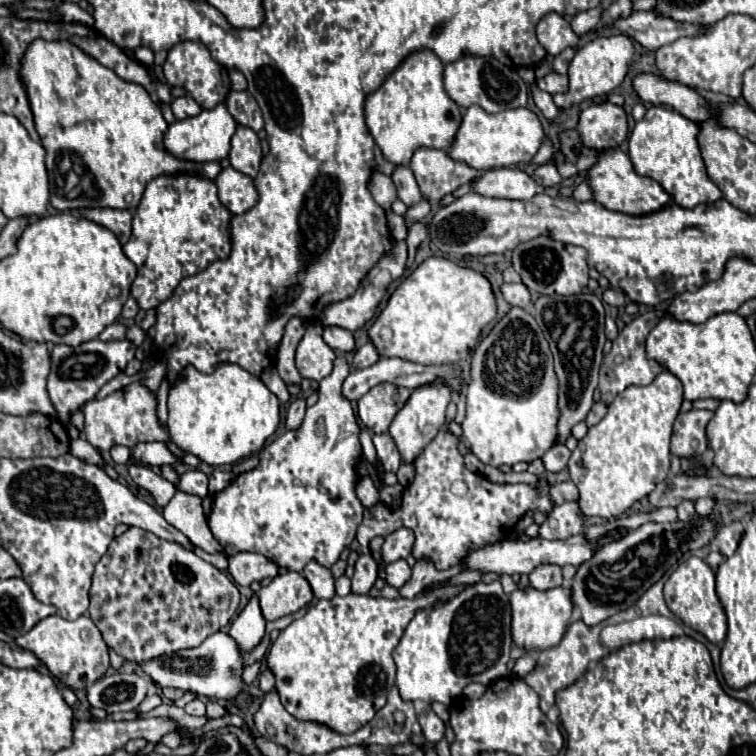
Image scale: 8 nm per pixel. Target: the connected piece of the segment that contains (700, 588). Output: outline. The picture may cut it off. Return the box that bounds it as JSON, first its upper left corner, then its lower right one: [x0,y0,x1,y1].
[663,556,727,644]

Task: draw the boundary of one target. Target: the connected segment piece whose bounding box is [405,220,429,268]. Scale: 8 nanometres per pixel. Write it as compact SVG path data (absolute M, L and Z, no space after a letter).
M419 220L409 224L409 232L407 232L407 240L405 240L407 248L409 248L407 250L407 268L411 268L411 264L415 260L415 254L417 254L417 248L427 238L427 234L429 234L429 224L423 224Z

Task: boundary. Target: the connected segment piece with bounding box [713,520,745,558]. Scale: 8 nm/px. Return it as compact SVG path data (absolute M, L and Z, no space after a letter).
M737 520L737 522L731 522L731 524L721 526L721 528L717 530L717 536L713 538L713 542L719 546L721 554L725 554L725 556L729 558L729 556L735 554L737 546L739 546L739 542L741 542L741 538L743 538L743 532L745 532L745 528L743 528L743 524Z

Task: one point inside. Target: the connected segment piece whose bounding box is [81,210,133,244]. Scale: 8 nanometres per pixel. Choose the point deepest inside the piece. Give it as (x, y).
(118, 221)

